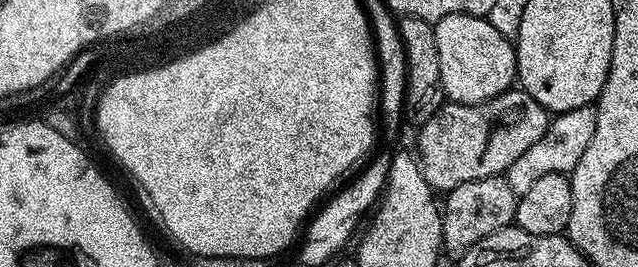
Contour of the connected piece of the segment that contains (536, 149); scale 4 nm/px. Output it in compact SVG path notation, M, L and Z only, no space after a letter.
M580 106L576 110L557 113L551 119L544 138L528 146L528 150L524 150L524 154L520 154L520 158L516 158L516 162L512 162L512 166L508 166L508 170L504 173L508 186L512 186L515 196L528 194L532 182L537 182L539 178L544 178L548 174L557 172L569 174L574 171L576 162L580 162L588 142L592 142L592 134L596 134L597 113L597 107Z

